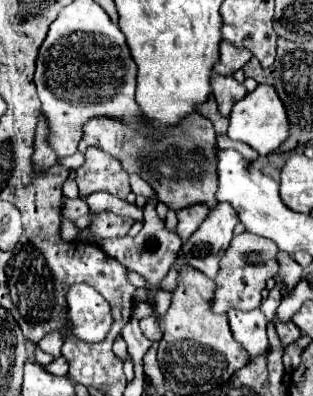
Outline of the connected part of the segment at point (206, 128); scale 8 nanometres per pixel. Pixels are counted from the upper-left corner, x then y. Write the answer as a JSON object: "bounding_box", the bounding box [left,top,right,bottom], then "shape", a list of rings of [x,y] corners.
{"bounding_box":[83,112,217,212],"shape":[[[199,112],[187,116],[185,124],[181,122],[181,128],[173,128],[173,132],[167,132],[165,138],[157,144],[151,138],[139,136],[131,128],[125,128],[125,124],[105,118],[89,120],[89,124],[85,126],[83,140],[87,148],[95,146],[121,160],[125,172],[135,172],[143,180],[147,180],[151,188],[157,192],[157,198],[165,202],[171,210],[177,212],[197,202],[209,204],[209,208],[215,206],[215,190],[217,190],[215,130],[213,122],[201,116]]]}

